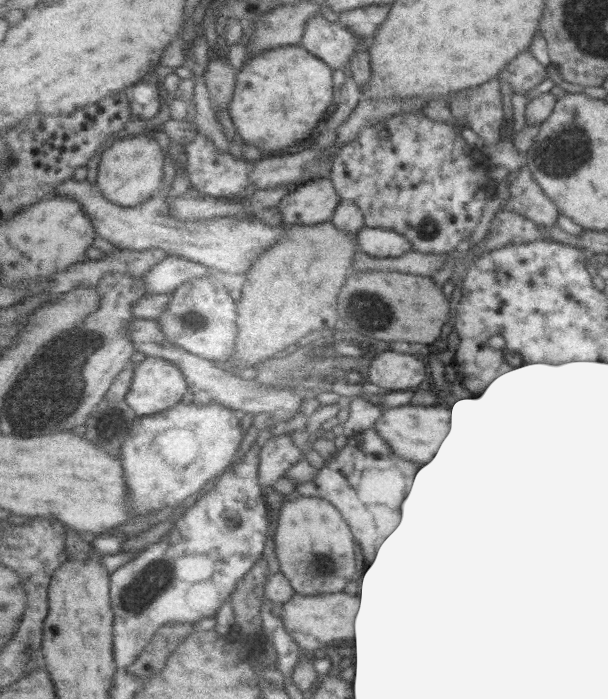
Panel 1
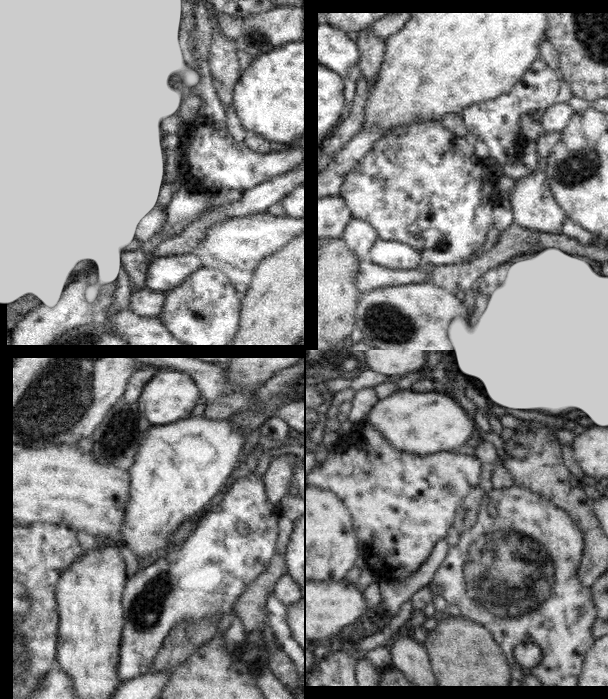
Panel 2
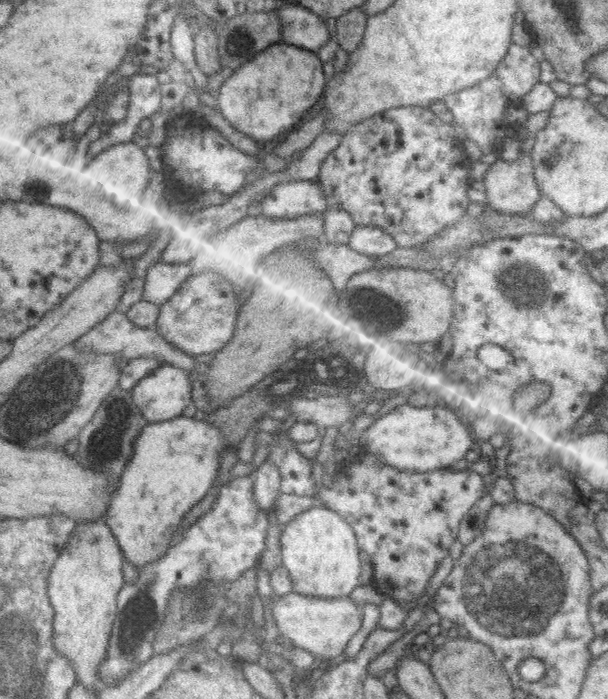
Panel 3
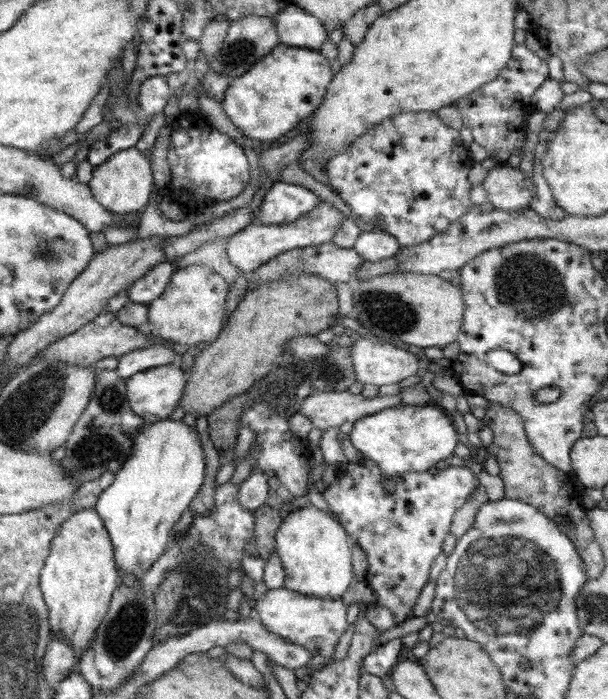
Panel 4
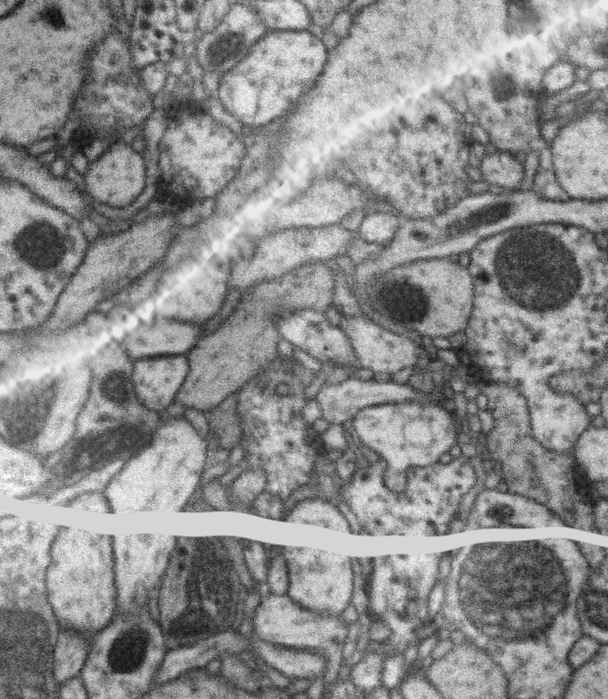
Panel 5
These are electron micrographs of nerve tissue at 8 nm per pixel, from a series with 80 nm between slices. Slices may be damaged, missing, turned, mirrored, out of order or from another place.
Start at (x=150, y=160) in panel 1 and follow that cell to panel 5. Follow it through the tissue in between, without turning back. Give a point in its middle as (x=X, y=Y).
(x=118, y=179)

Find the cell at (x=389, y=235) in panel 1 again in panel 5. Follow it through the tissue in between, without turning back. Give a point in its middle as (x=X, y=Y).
(x=377, y=228)

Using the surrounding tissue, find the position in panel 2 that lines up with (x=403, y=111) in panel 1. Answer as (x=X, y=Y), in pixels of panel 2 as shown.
(x=417, y=123)

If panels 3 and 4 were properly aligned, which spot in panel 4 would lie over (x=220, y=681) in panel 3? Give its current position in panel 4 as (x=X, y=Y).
(x=214, y=678)

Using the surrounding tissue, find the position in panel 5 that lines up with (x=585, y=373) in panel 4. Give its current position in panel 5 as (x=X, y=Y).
(x=591, y=361)

